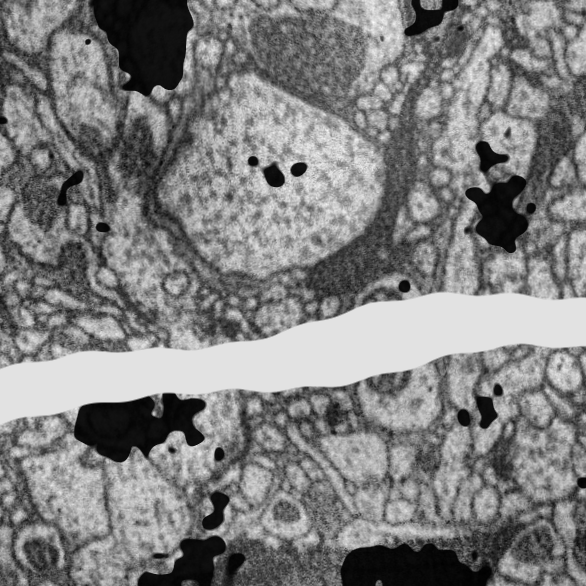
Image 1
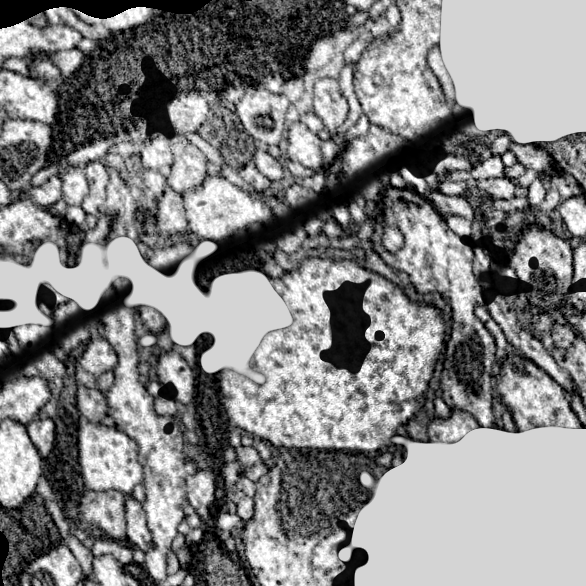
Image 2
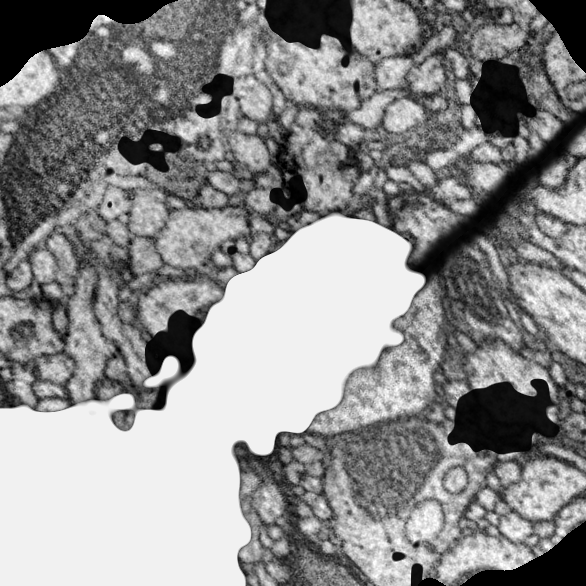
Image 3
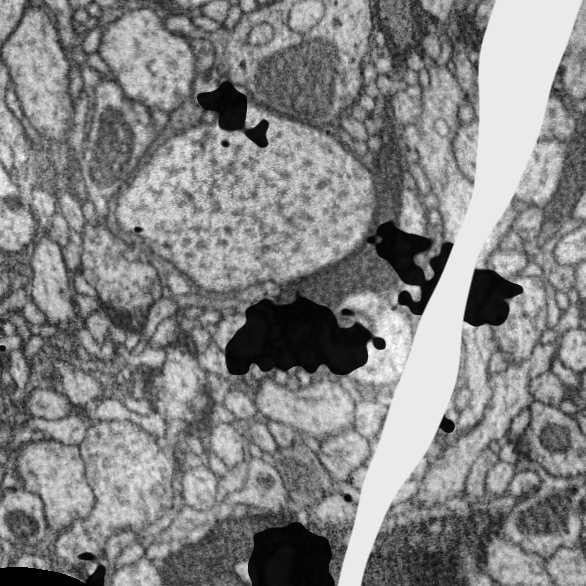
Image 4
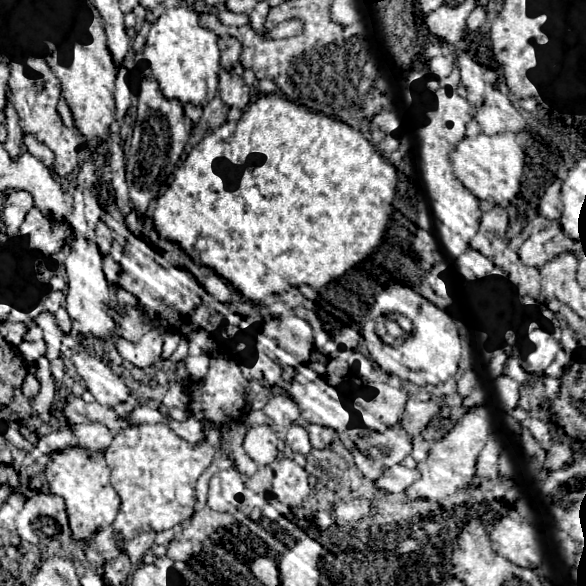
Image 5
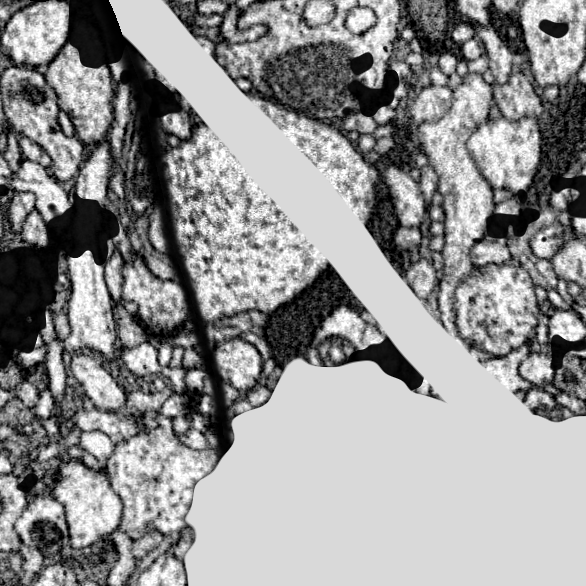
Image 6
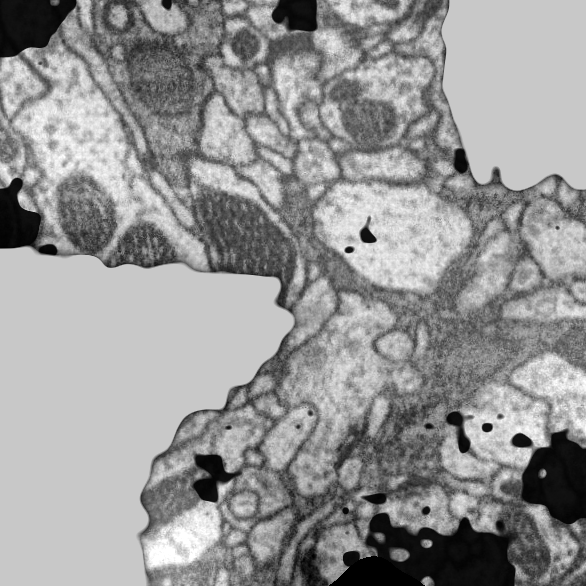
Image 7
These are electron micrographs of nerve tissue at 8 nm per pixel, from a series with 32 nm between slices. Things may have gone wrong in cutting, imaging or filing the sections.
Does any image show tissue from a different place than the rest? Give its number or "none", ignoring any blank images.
7

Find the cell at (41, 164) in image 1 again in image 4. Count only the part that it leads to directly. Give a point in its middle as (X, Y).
(0, 149)

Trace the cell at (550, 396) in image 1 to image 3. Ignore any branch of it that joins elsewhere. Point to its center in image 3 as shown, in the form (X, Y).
(43, 388)

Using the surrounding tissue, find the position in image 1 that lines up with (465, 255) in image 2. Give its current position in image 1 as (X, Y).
(110, 250)

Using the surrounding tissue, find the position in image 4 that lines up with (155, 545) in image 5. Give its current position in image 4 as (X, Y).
(133, 543)

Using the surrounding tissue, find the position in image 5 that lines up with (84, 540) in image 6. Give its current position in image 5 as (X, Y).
(82, 534)

